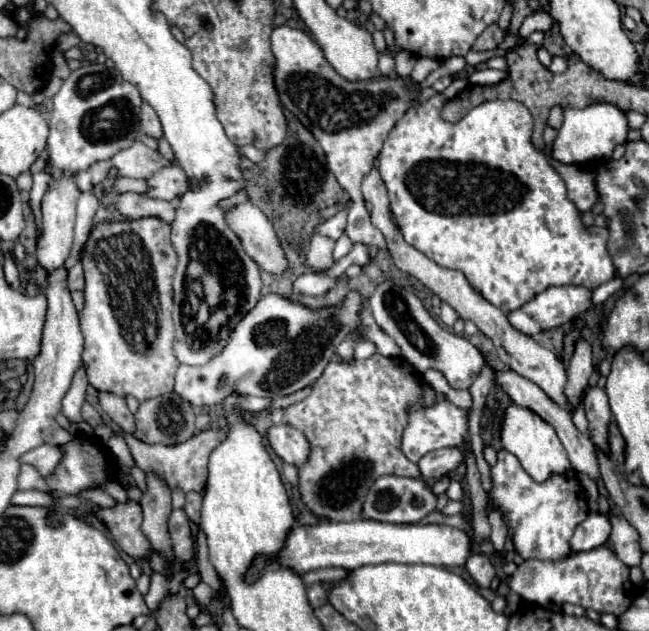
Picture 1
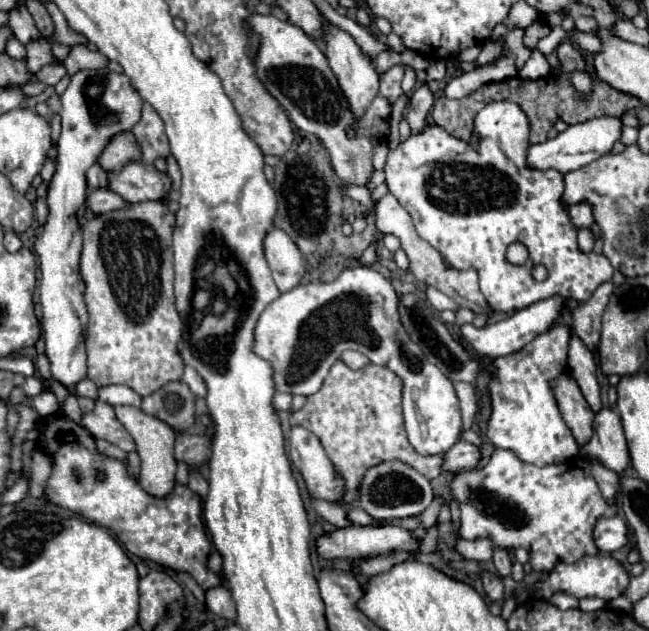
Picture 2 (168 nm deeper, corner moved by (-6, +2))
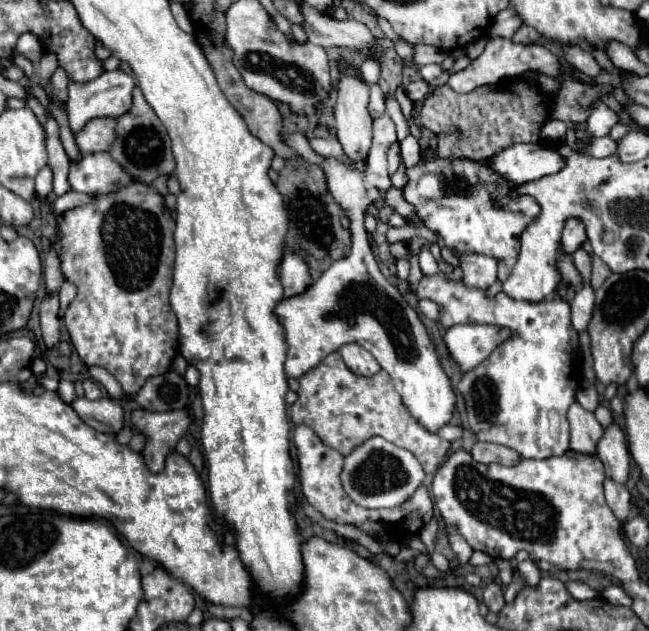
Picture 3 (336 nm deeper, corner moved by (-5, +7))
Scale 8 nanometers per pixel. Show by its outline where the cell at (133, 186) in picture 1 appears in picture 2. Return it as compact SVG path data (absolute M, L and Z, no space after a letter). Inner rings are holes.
M95 164L95 166L91 166L91 170L87 174L87 182L93 188L107 188L109 186L109 176L99 164Z

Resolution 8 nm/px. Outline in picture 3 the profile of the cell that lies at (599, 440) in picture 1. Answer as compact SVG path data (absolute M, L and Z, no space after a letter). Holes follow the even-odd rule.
M612 423L602 435L602 439L598 443L598 459L604 463L606 477L614 479L620 485L624 485L628 481L630 453L626 447L624 433L616 423Z

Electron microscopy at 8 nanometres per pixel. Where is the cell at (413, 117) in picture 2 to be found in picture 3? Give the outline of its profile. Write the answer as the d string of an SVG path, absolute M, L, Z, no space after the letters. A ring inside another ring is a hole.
M408 135L402 143L400 143L400 147L402 147L402 161L404 161L404 165L410 169L410 165L414 167L418 161L420 161L420 145L418 145L418 141L412 137L412 135Z

